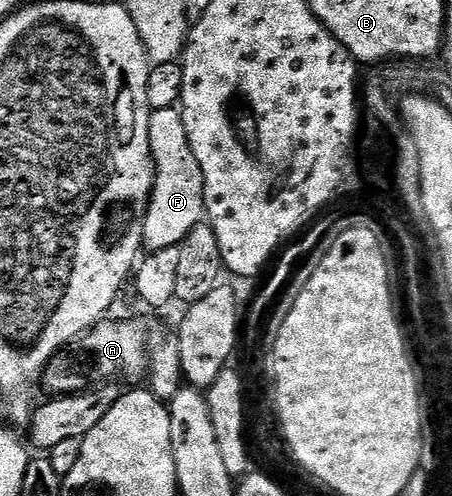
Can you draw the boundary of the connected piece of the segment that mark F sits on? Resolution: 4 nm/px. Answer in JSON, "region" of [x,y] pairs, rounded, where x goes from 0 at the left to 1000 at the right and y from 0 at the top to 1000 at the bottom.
{"region":[[[376,216],[336,224],[330,244],[334,315],[343,327],[343,371],[325,415],[316,494],[327,508],[394,498],[396,488],[451,440],[449,351],[427,317],[418,276],[409,268],[403,222]]]}

